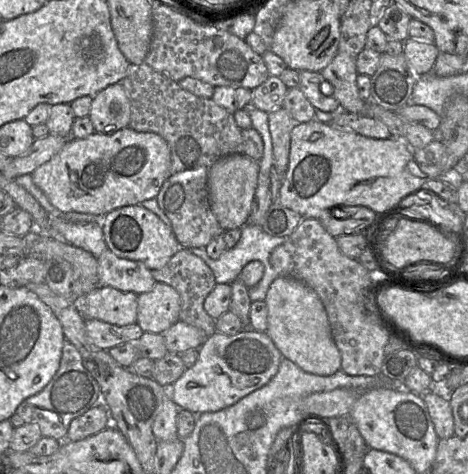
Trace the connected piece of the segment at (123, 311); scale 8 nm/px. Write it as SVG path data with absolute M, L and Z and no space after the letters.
M100 286L79 298L78 309L84 319L97 319L125 326L137 323L138 295L110 286Z

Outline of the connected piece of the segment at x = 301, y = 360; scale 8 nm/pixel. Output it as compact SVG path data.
M278 276L271 283L265 302L268 307L266 333L284 358L315 375L329 376L341 369L341 354L332 337L325 307L315 290L297 279Z

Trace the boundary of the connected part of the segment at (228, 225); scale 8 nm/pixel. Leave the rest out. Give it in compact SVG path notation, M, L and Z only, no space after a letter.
M244 154L218 159L208 170L208 191L212 211L224 231L242 228L248 223L258 184L259 162Z

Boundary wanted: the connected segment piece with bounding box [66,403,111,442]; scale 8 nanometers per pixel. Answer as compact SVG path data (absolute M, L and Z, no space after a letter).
M98 403L83 415L72 420L66 441L76 442L93 436L111 425L110 413L103 403Z

